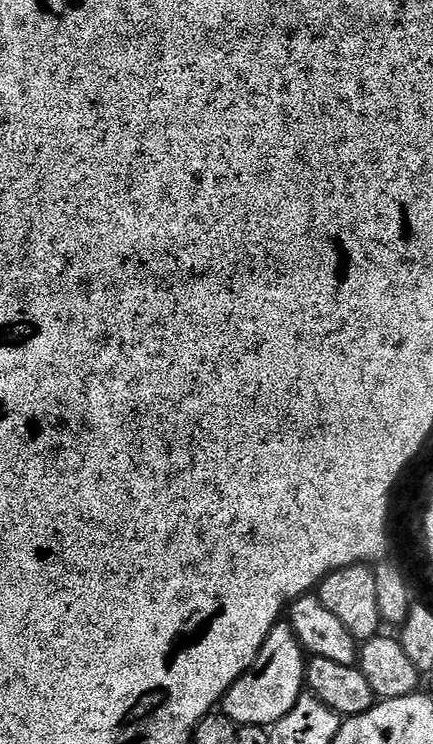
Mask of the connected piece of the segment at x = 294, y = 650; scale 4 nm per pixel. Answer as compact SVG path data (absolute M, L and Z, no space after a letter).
M287 622L275 624L256 661L236 679L234 686L230 686L224 695L222 710L238 725L268 728L286 718L286 714L294 710L298 698L305 695L304 675L307 669L304 647L298 642L292 625Z

